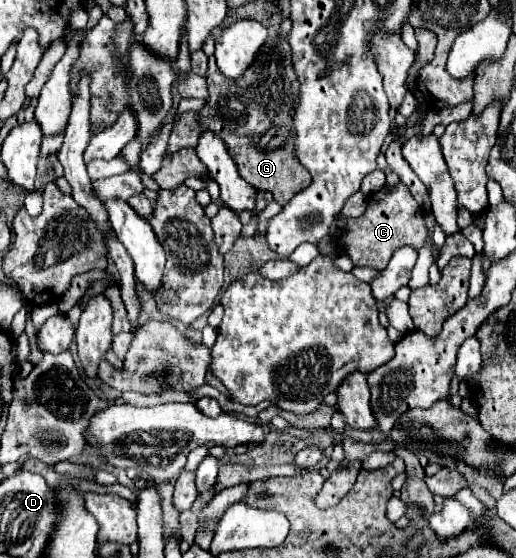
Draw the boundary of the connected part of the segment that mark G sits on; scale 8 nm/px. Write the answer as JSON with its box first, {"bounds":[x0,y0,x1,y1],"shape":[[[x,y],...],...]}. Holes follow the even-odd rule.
{"bounds":[168,32,310,206],"shape":[[[272,32],[262,46],[262,52],[258,52],[254,64],[246,68],[244,76],[238,80],[226,80],[226,76],[218,72],[216,60],[210,58],[206,80],[210,92],[206,108],[178,116],[174,132],[168,140],[168,152],[172,154],[184,146],[194,148],[200,128],[210,128],[222,140],[226,140],[226,146],[238,164],[240,176],[256,190],[272,192],[276,202],[284,206],[296,194],[296,182],[310,182],[310,172],[306,172],[294,156],[294,108],[298,106],[298,76],[294,76],[288,38]],[[194,116],[200,116],[202,126],[194,120]]]}

